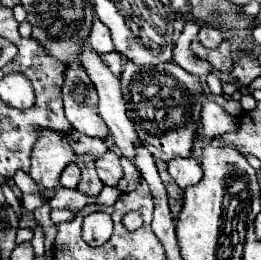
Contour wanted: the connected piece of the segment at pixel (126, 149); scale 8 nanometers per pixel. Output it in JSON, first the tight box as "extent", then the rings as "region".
{"extent":[80,42,142,164],"region":[[[88,42],[82,48],[80,62],[86,68],[88,76],[92,78],[92,82],[98,90],[98,98],[100,98],[98,114],[106,122],[118,150],[122,152],[122,156],[134,164],[136,146],[142,144],[142,142],[138,138],[132,122],[126,116],[122,90],[120,90],[120,80],[114,74],[110,74],[110,70],[102,64],[100,56],[92,50],[92,46]]]}

